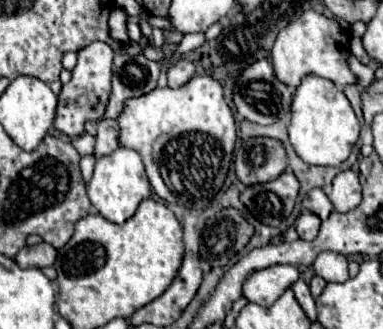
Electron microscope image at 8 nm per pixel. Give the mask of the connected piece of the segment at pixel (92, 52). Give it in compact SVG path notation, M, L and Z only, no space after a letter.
M93 42L79 52L77 66L73 68L73 78L69 84L63 86L57 104L57 116L53 128L61 130L65 136L75 138L83 134L83 124L87 120L99 120L105 112L109 92L111 92L111 66L113 66L115 50L105 42Z

